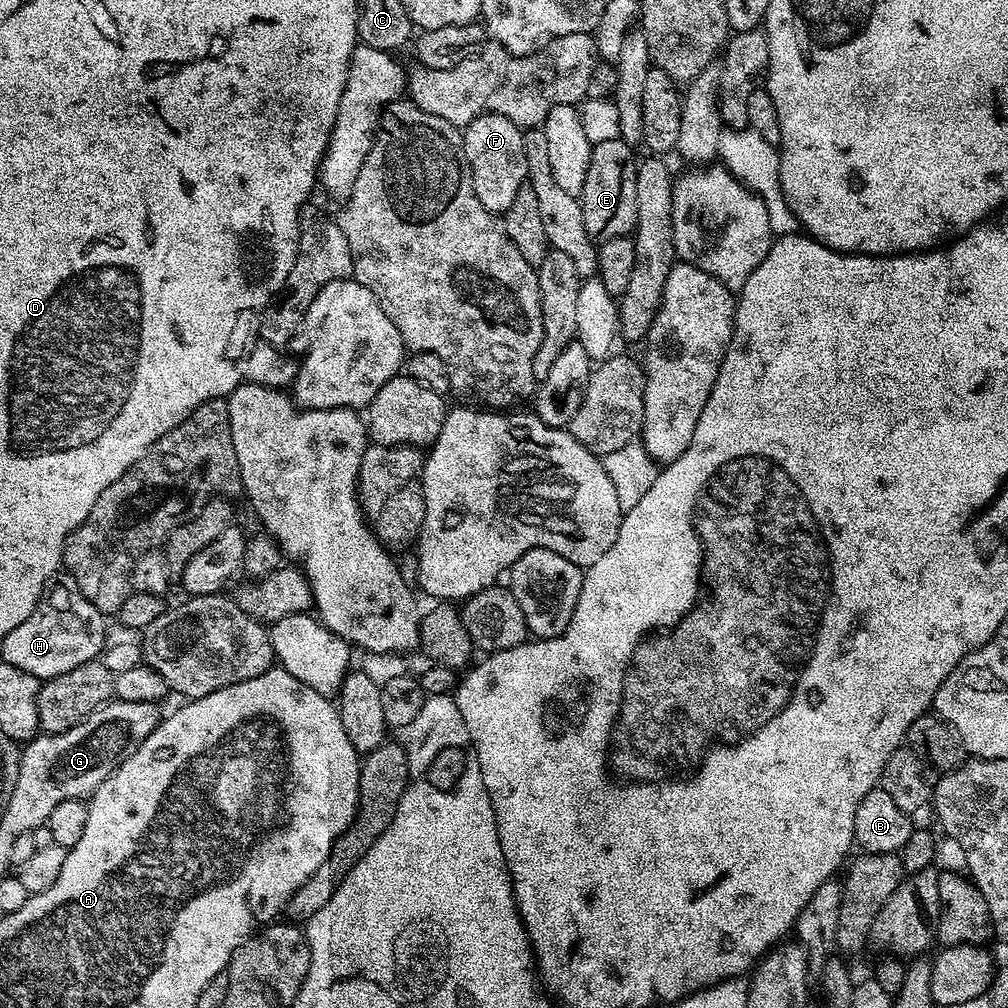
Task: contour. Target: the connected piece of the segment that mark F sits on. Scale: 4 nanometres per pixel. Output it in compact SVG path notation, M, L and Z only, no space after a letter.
M488 110L476 115L469 119L462 132L462 160L470 169L470 188L475 192L478 202L482 202L487 212L504 214L514 202L520 185L528 179L523 148L524 132L520 124L501 116L499 111Z

